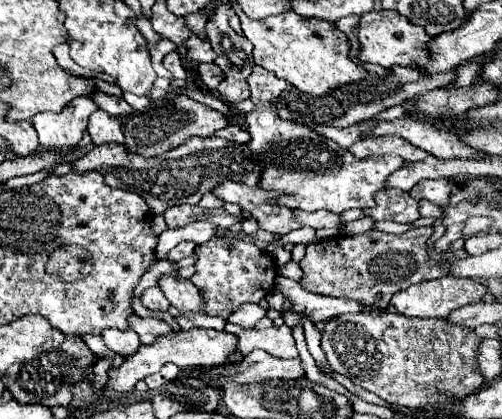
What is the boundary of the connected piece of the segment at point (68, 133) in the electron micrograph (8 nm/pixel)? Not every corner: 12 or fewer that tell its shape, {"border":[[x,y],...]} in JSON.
{"border":[[82,95],[32,125],[46,149],[74,149],[98,105]]}

